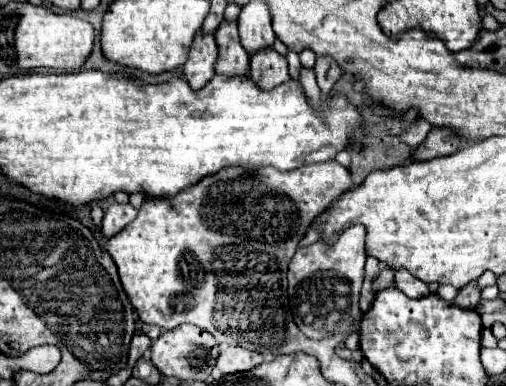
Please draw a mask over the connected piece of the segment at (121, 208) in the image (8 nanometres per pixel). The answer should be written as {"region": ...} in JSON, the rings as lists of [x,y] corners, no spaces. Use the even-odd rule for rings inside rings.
{"region":[[[113,203],[107,211],[105,211],[105,217],[103,217],[103,223],[101,223],[101,231],[105,237],[113,237],[115,233],[119,233],[127,223],[131,223],[137,215],[137,209],[133,209],[129,203],[127,205],[119,205],[119,203]]]}

